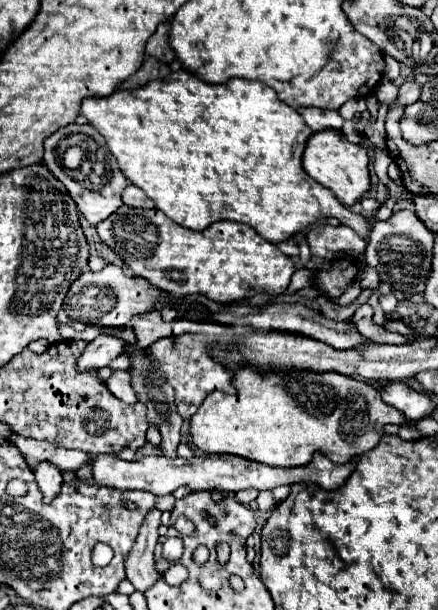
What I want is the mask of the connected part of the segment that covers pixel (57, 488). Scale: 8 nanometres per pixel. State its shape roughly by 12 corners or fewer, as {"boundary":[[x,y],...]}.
{"boundary":[[39,463],[33,473],[51,503],[61,493],[61,471],[51,463]]}

